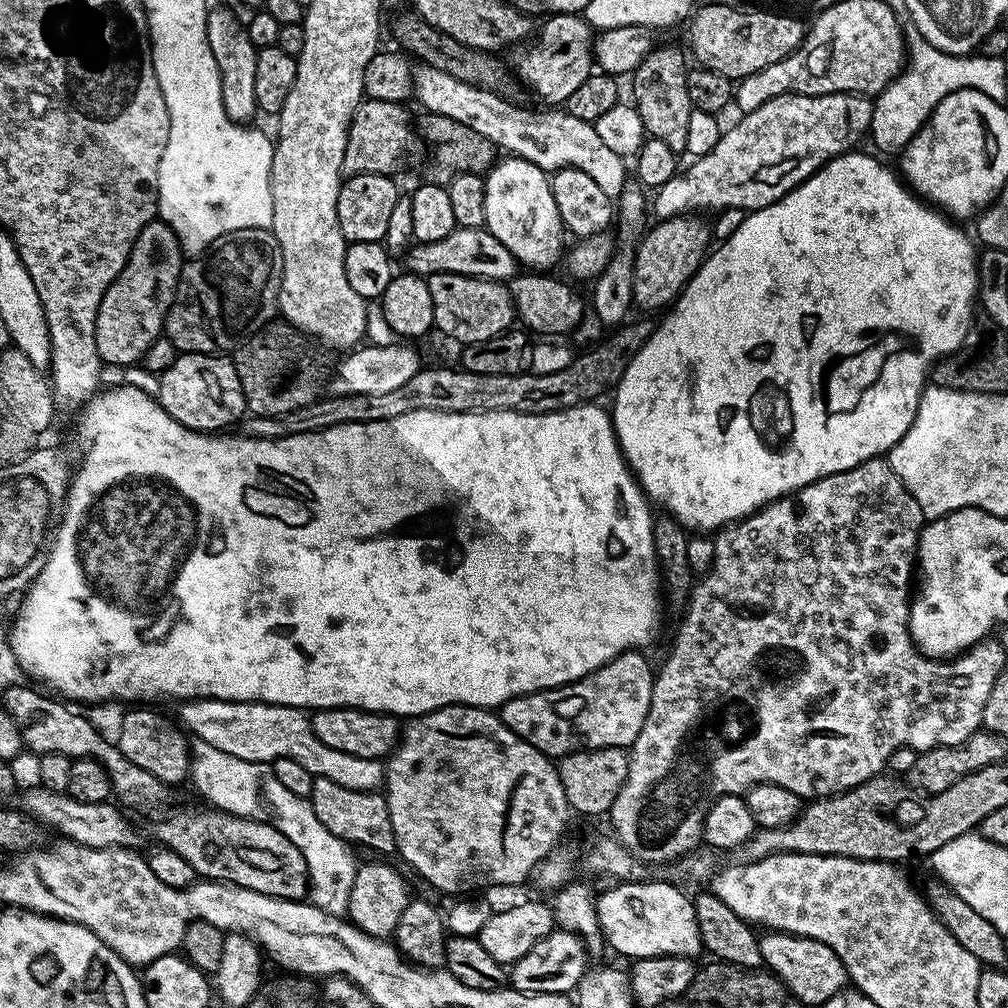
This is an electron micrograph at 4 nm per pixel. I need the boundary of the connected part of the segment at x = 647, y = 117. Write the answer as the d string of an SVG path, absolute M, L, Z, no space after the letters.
M656 46L646 54L644 61L630 76L630 81L632 80L630 100L642 118L645 133L651 139L666 142L666 146L670 146L670 150L674 150L677 154L684 152L690 114L693 110L687 89L687 74L690 64L686 56L685 60L683 54L676 48Z

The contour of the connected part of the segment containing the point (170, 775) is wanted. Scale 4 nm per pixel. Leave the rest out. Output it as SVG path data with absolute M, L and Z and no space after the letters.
M136 706L133 712L128 712L120 720L120 740L118 747L122 754L134 766L142 766L154 778L158 778L163 784L177 786L189 779L192 767L192 753L190 751L190 740L182 731L179 723L167 720L164 716L159 716L156 712L151 712L151 707Z

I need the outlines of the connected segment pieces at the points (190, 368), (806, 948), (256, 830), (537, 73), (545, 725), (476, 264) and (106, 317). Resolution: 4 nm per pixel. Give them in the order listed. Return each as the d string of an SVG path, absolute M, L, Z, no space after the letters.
M207 352L177 355L175 362L165 372L159 373L158 380L158 399L166 414L196 432L216 434L221 430L231 429L228 427L245 415L242 382L238 382L235 363L227 355Z
M768 930L760 936L760 949L767 971L774 973L788 989L791 999L809 1006L823 1006L827 1000L845 991L848 971L840 955L830 946L808 936L791 936L788 932Z
M211 806L200 807L204 808L169 811L169 816L156 828L159 843L182 854L194 866L197 877L208 882L231 882L278 899L303 901L309 895L306 858L286 834L246 816L232 816Z
M558 12L545 20L548 21L541 28L539 25L531 43L517 51L521 52L516 56L514 76L538 99L545 100L548 103L545 105L560 106L570 98L570 94L574 94L574 90L578 90L578 86L582 86L582 82L586 82L588 76L593 75L594 29L583 15L575 12Z
M640 650L621 652L609 664L573 684L507 700L498 709L500 720L518 738L530 742L549 758L568 756L582 748L627 749L638 738L638 730L642 730L650 710L654 672L648 669L644 654Z
M455 228L446 238L438 242L413 243L406 253L409 273L425 278L434 274L462 274L463 276L477 276L483 280L511 281L517 275L518 261L494 236L483 228Z
M151 220L138 234L128 255L126 266L106 290L102 306L98 306L96 341L98 354L105 365L139 365L150 346L161 339L164 320L180 281L180 270L186 263L174 230L163 220Z

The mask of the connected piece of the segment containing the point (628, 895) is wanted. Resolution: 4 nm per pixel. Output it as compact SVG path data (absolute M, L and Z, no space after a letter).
M664 880L647 882L616 882L596 896L596 913L601 937L616 952L631 958L645 956L701 955L700 931L696 921L696 906L684 892L679 892Z

